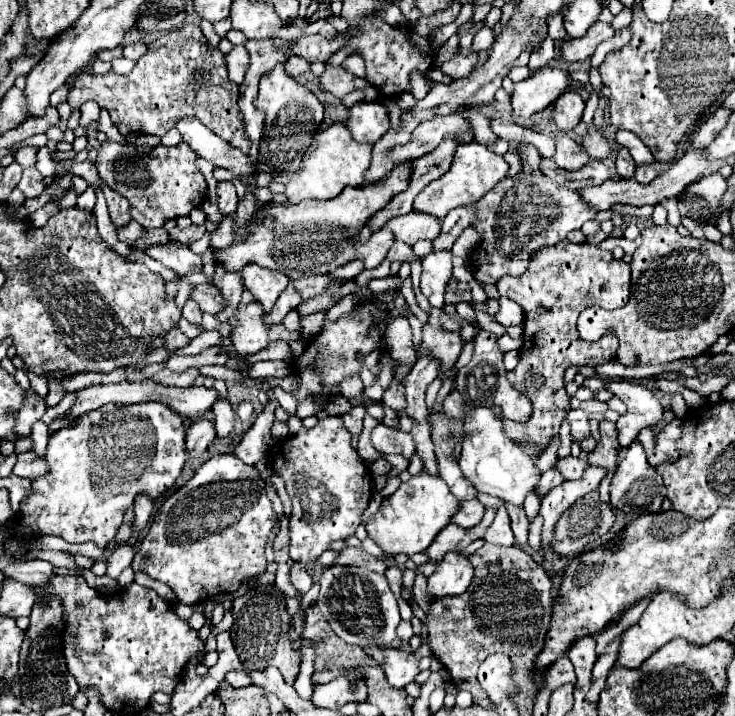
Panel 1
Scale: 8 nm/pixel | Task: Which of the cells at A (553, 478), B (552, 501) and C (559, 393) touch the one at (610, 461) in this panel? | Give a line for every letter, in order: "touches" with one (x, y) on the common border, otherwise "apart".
A: apart
B: touches (601, 467)
C: apart

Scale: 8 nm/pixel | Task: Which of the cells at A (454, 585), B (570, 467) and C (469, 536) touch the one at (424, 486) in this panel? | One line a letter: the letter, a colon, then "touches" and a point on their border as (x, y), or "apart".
A: apart
B: apart
C: touches (436, 535)

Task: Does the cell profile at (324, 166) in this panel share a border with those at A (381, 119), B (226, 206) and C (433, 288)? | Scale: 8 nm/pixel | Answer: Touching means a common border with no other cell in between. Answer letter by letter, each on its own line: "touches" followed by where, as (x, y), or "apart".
A: touches (353, 137)
B: apart
C: apart

